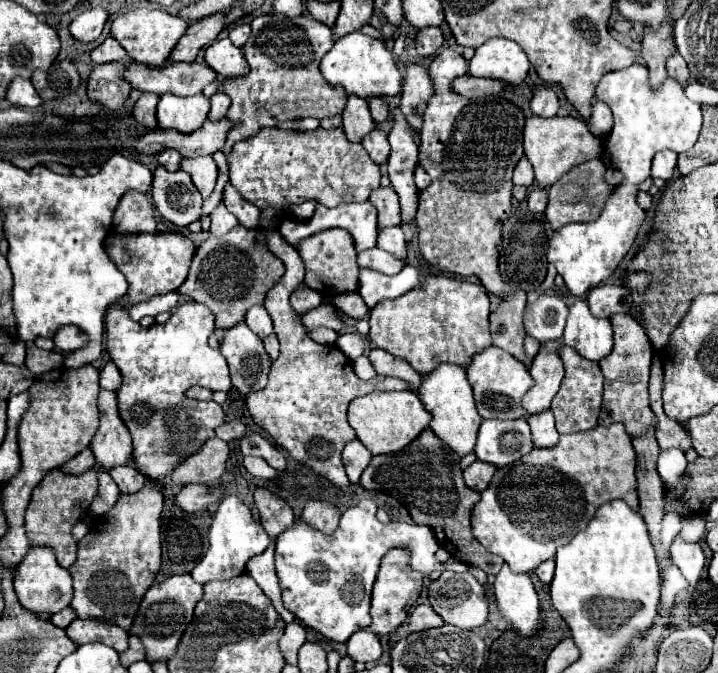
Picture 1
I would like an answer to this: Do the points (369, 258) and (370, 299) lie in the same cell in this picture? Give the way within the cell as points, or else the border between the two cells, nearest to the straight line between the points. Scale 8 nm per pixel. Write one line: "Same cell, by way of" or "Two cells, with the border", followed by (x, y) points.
Two cells, with the border (359, 268), (370, 268), (383, 275), (392, 277), (392, 275), (398, 275), (405, 268), (405, 264)

